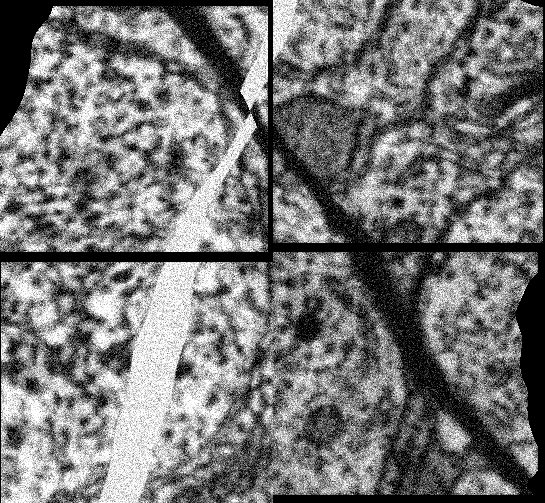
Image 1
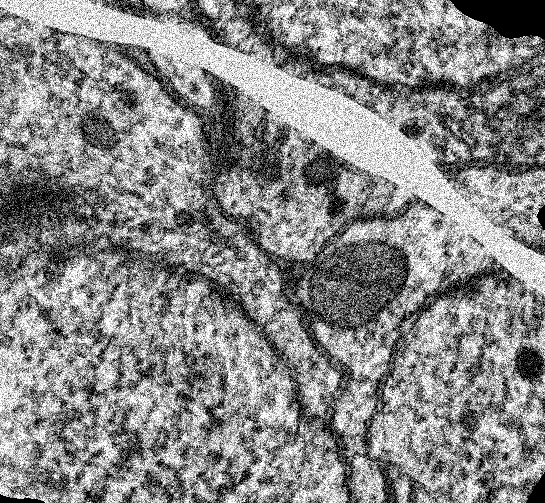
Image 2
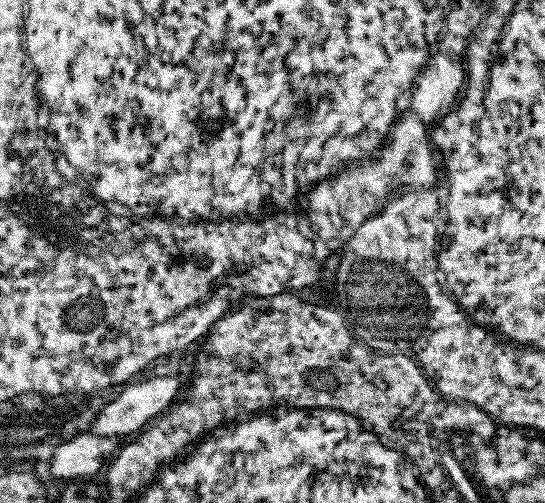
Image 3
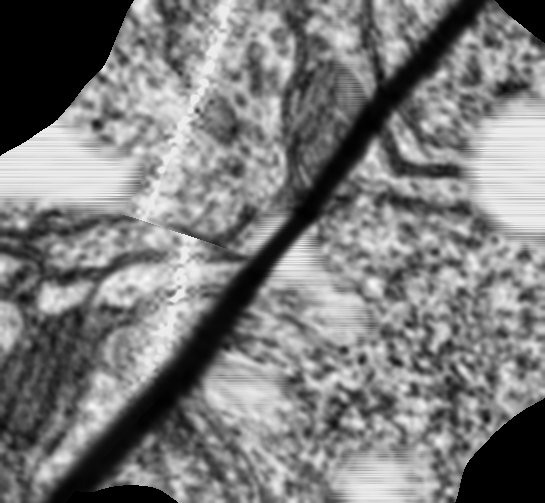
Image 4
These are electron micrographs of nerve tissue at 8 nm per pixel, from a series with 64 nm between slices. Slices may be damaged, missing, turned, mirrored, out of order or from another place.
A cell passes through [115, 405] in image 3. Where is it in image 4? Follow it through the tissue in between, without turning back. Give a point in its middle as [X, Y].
[137, 279]

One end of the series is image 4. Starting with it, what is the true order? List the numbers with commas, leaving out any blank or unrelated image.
4, 1, 3, 2

